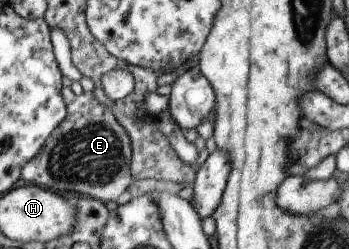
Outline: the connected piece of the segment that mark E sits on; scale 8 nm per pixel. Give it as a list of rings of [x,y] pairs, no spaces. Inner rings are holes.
[[[65,87],[61,93],[66,106],[65,118],[53,129],[39,152],[21,169],[20,179],[53,192],[75,191],[98,200],[103,205],[116,201],[134,179],[130,173],[130,142],[126,132],[119,126],[111,111],[95,99],[92,92],[74,95],[70,87]]]

